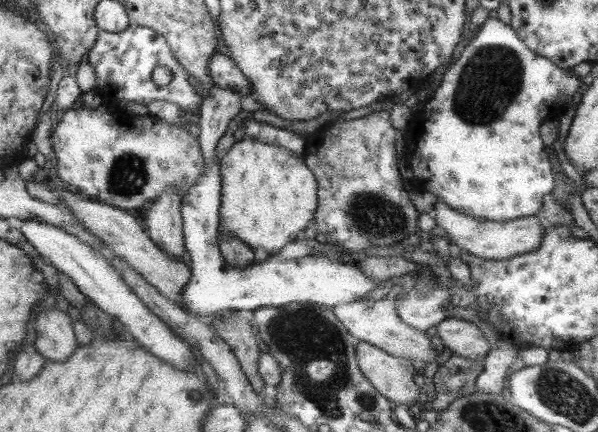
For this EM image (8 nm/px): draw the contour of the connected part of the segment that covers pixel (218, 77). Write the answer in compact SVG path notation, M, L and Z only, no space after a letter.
M216 52L214 56L210 56L208 77L212 80L212 84L218 88L228 88L228 90L246 92L246 94L251 93L248 79L242 75L242 71L238 69L228 54Z

